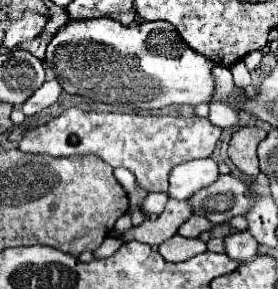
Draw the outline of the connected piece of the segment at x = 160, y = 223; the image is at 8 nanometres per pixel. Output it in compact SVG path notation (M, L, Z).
M168 199L164 213L156 221L144 221L138 227L132 227L132 231L112 231L116 237L124 237L124 241L140 241L148 245L160 245L176 235L178 227L192 217L192 207L188 201L176 201Z

